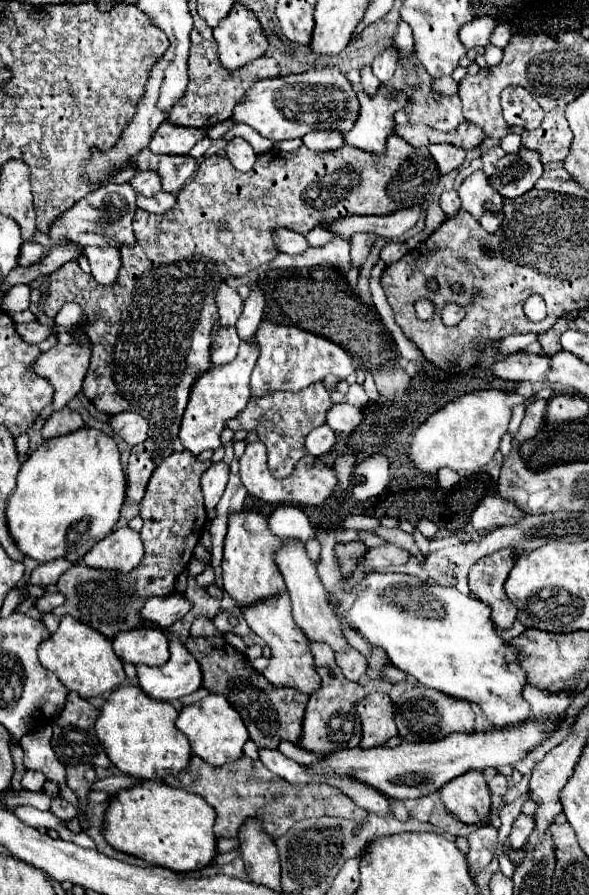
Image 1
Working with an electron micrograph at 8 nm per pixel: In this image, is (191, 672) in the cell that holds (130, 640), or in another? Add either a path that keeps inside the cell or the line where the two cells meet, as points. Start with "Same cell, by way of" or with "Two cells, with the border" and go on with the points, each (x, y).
Two cells, with the border (136, 666), (142, 665), (160, 667), (161, 665), (165, 665), (165, 663), (167, 663), (170, 657), (170, 636)

